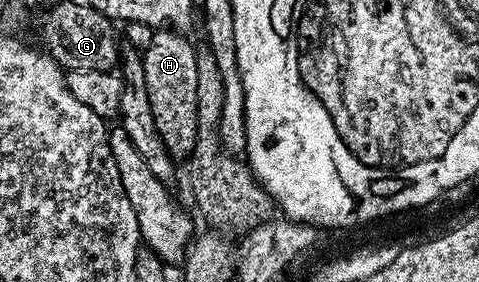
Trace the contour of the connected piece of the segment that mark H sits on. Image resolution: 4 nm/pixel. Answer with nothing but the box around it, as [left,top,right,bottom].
[141,29,198,161]

